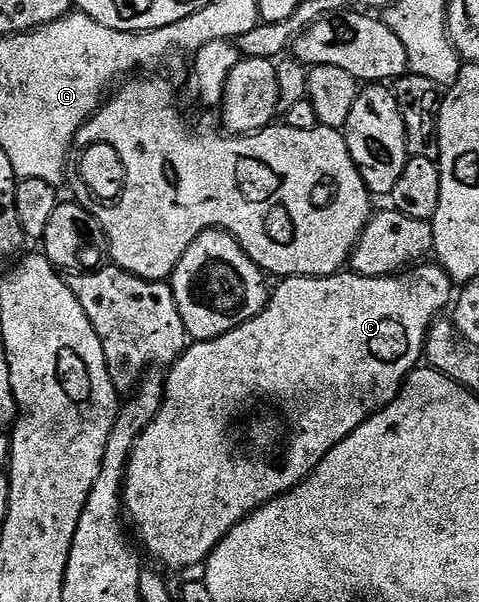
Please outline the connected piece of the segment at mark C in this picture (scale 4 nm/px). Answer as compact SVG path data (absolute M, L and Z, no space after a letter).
M419 263L414 267L408 268L402 273L397 273L393 277L363 277L359 273L350 271L340 271L334 277L288 277L278 282L279 286L274 286L273 292L270 294L267 305L253 319L249 319L241 327L237 327L233 331L229 331L225 335L221 335L212 341L197 341L188 344L187 350L176 359L170 366L169 372L165 377L167 390L163 396L163 406L161 411L157 411L157 415L153 419L153 423L149 423L149 427L145 427L145 431L137 439L135 449L131 453L131 458L127 464L127 479L123 483L123 508L126 516L133 524L139 528L139 537L143 540L143 545L147 548L147 553L151 557L156 557L160 561L158 564L164 570L167 569L191 569L195 564L206 562L207 556L215 550L217 543L221 543L221 539L225 539L225 535L229 535L229 531L233 531L233 527L237 527L237 523L241 523L253 511L257 511L262 505L267 505L273 499L277 499L283 493L287 493L291 489L296 489L303 480L311 474L321 463L321 459L325 459L325 455L329 455L329 451L333 451L333 447L337 447L337 443L341 443L345 438L355 430L361 423L368 421L374 413L378 413L380 409L384 409L389 403L393 403L399 395L399 390L403 387L403 382L407 376L414 371L417 366L424 360L424 345L427 341L427 333L431 328L432 322L440 316L439 313L443 308L450 306L453 301L453 282L451 276L441 268L437 263Z

